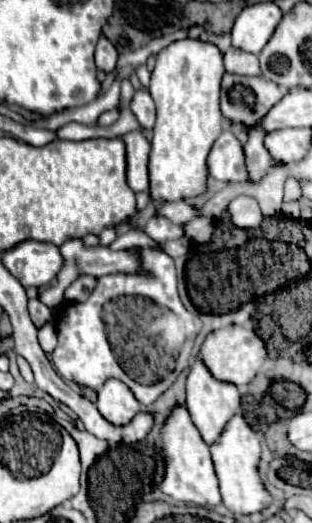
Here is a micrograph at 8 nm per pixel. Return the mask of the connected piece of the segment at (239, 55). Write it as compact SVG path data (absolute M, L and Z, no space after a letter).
M231 47L223 55L223 59L225 59L225 71L227 73L233 73L233 75L249 75L249 77L261 75L257 55L251 55L247 51L235 51L235 47Z

